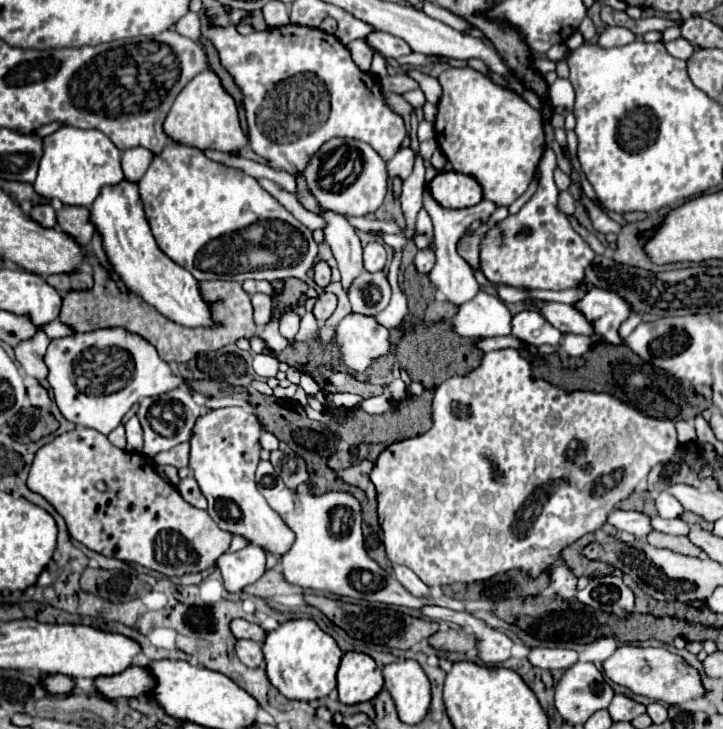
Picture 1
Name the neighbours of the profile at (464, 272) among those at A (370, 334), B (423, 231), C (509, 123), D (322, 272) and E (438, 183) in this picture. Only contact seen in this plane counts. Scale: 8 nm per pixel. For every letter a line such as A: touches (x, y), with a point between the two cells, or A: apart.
A: apart
B: touches (432, 225)
C: touches (491, 201)
D: apart
E: touches (442, 205)

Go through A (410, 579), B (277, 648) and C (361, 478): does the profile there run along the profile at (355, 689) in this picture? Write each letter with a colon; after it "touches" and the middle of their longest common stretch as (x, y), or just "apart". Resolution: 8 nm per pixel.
A: apart
B: touches (337, 671)
C: apart

